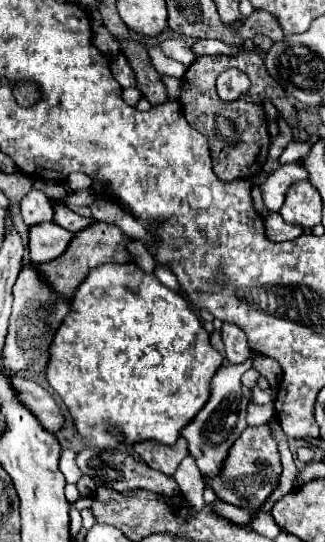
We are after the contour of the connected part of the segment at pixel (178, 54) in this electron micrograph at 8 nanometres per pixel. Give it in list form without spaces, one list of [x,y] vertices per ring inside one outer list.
[[[182,38],[164,40],[164,42],[160,44],[160,48],[162,48],[162,52],[164,52],[168,58],[178,60],[178,62],[182,62],[184,66],[190,66],[190,64],[194,62],[194,52],[192,52],[192,48],[190,48]]]

